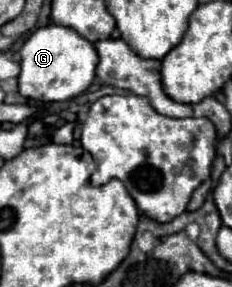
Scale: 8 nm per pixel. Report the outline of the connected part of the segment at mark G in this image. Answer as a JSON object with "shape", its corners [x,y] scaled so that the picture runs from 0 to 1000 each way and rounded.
{"shape":[[[190,91],[164,98],[95,160],[95,251],[78,265],[78,314],[103,341],[164,355],[267,355],[345,334],[405,286],[405,244],[422,223],[414,174],[397,146],[362,139],[336,111],[276,91]]]}

